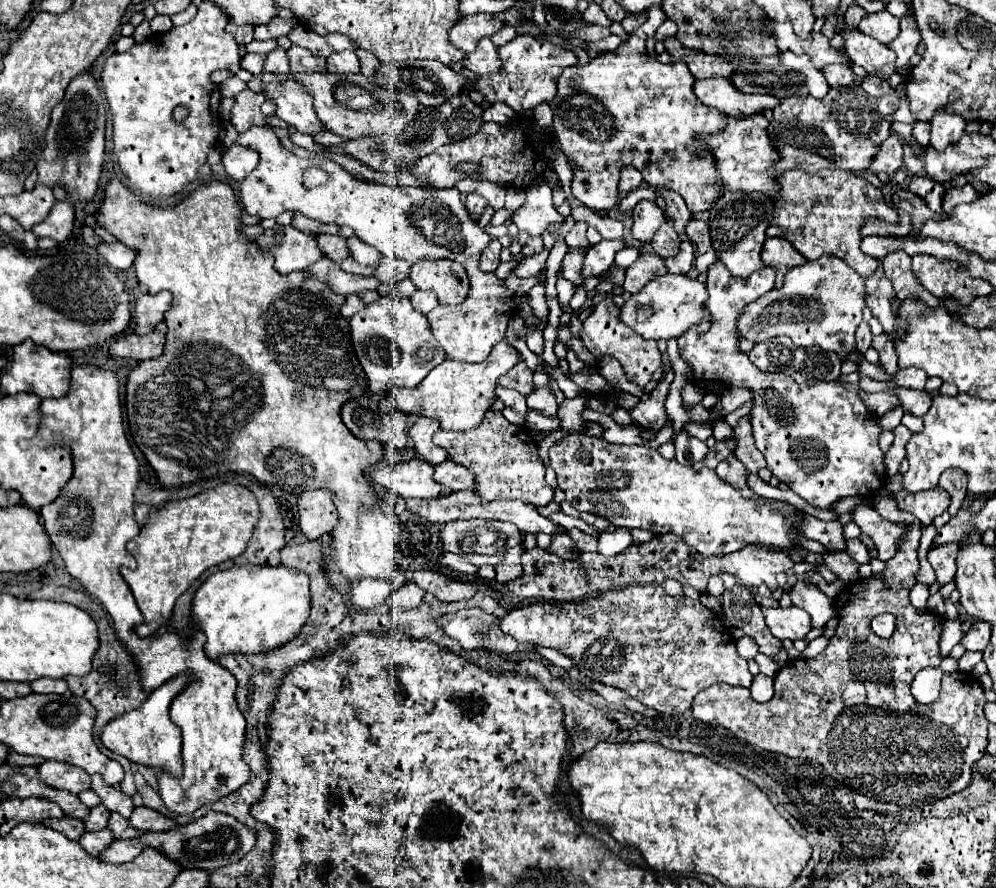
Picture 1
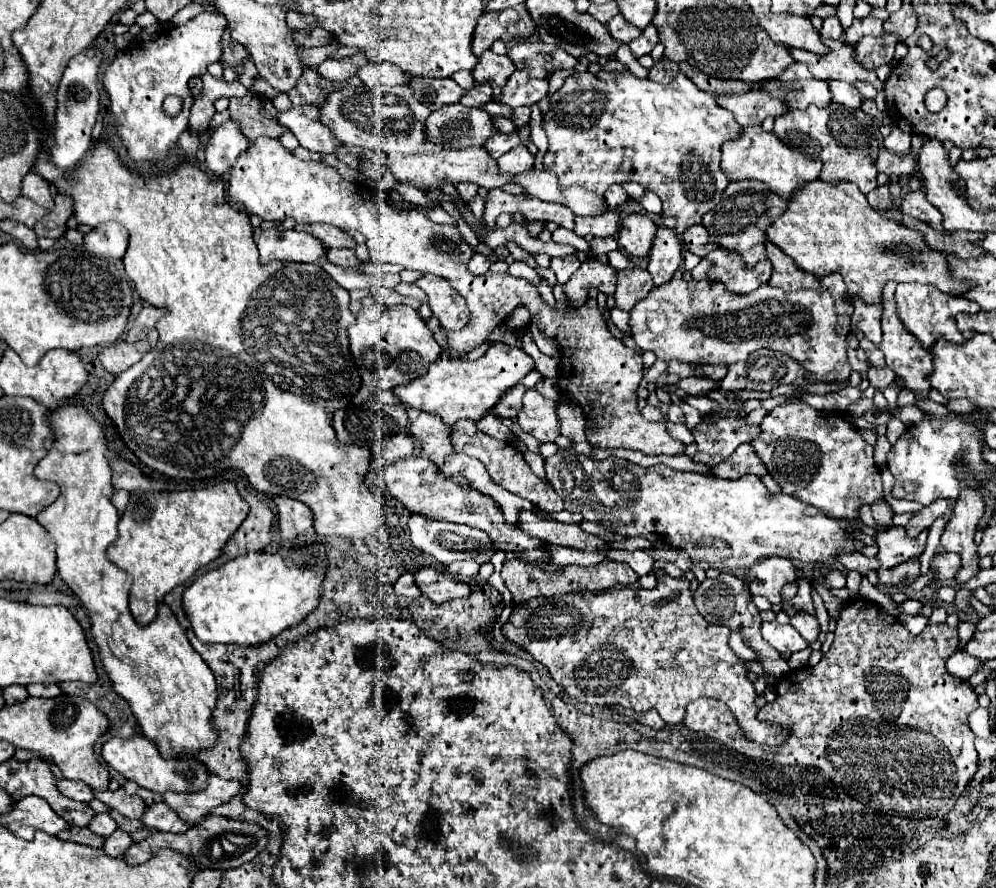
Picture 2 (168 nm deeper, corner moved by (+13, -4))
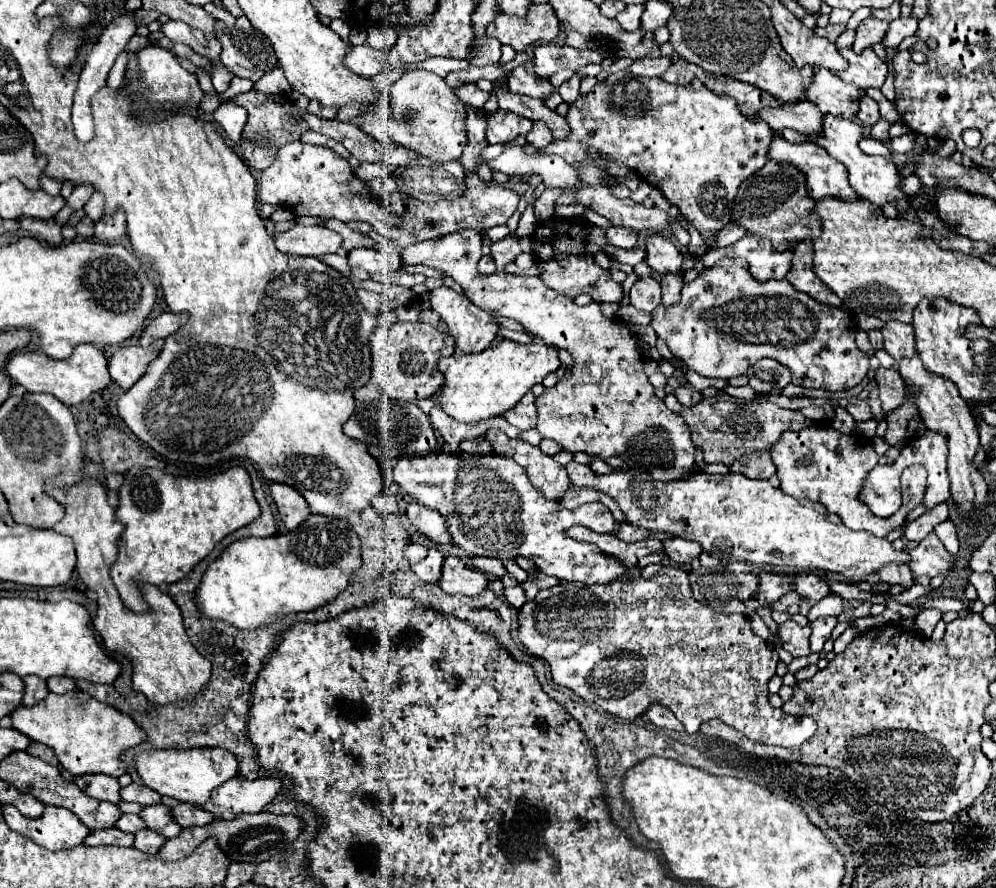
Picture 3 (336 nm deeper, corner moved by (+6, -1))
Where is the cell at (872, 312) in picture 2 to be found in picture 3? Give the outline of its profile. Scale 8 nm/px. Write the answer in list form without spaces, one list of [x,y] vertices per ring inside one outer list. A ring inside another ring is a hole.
[[[888,320],[882,326],[882,336],[884,336],[884,350],[894,360],[914,354],[914,334],[912,334],[910,324],[904,324],[898,320]]]

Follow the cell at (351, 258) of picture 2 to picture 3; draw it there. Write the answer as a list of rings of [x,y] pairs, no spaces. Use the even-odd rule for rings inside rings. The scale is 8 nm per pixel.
[[[354,248],[348,252],[350,268],[362,268],[370,276],[374,274],[394,274],[400,266],[400,254],[396,248],[376,250],[376,248]]]

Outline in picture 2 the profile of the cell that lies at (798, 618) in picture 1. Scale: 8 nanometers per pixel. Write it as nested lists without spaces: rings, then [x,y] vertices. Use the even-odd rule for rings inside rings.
[[[777,621],[763,623],[761,633],[763,633],[763,639],[779,653],[797,653],[807,647],[805,639],[791,625],[781,625]]]

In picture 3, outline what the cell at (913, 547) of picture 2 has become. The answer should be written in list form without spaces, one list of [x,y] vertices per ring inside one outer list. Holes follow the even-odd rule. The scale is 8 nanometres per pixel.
[[[932,532],[928,534],[928,538],[916,548],[916,556],[912,556],[912,560],[908,562],[914,578],[918,576],[936,576],[942,572],[950,572],[954,568],[954,558],[946,552],[946,548],[942,546],[942,542],[938,540],[938,536]]]

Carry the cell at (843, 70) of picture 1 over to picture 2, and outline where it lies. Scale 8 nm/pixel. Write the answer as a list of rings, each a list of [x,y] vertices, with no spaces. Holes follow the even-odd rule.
[[[827,81],[827,83],[829,83],[829,89],[833,93],[835,103],[845,105],[849,109],[859,109],[861,107],[863,95],[851,83],[845,83],[845,81]]]

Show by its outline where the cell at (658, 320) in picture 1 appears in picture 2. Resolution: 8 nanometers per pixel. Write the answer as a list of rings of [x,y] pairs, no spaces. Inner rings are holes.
[[[839,273],[827,275],[821,279],[821,291],[799,289],[787,293],[783,289],[761,285],[753,293],[735,295],[725,289],[719,281],[697,281],[697,279],[673,279],[661,287],[653,287],[653,291],[639,301],[631,311],[631,331],[635,343],[643,351],[653,351],[657,359],[671,361],[677,359],[681,363],[709,363],[709,365],[733,365],[737,361],[745,361],[749,353],[757,349],[773,349],[789,355],[793,361],[801,363],[811,377],[811,383],[835,383],[851,377],[851,365],[847,359],[847,335],[851,331],[851,315],[853,305],[843,301],[847,285]],[[661,313],[661,331],[649,331],[649,315]]]

